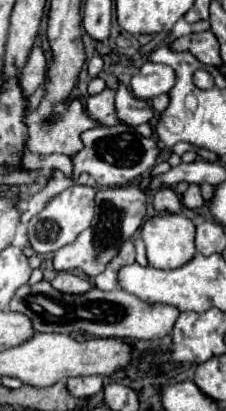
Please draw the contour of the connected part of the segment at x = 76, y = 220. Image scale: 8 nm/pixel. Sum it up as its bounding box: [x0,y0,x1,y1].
[28,186,96,254]

